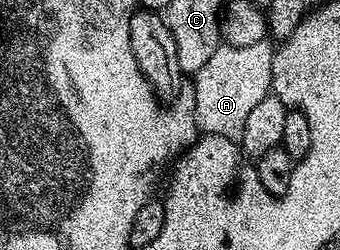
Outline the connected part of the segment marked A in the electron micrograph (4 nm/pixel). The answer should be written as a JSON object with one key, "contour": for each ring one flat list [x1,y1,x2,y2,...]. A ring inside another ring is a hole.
{"contour":[[267,39,252,45,221,44,217,47,210,60,193,76,194,111,200,132,219,136,225,141,240,140,250,112,272,90,271,61,274,50,274,44]]}

